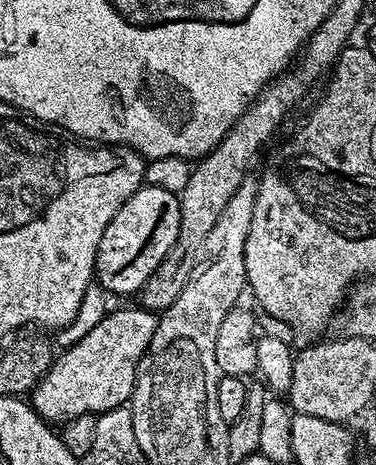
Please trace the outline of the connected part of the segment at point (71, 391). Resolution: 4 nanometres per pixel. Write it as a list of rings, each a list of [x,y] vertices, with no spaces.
[[[141,306],[135,308],[118,308],[107,311],[103,319],[84,333],[79,341],[65,350],[59,351],[54,358],[54,365],[42,376],[42,381],[34,387],[32,407],[47,422],[65,422],[80,414],[89,412],[101,414],[109,408],[121,408],[134,393],[134,383],[138,373],[138,364],[146,347],[152,342],[152,334],[156,334],[158,316]]]

